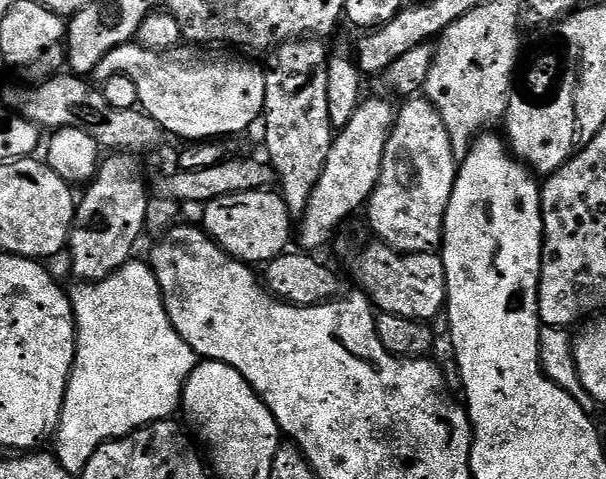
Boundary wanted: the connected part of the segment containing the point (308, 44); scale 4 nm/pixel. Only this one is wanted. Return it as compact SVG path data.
M302 38L299 40L291 40L288 44L283 44L280 48L276 49L276 51L268 57L268 59L270 58L269 64L266 63L264 65L267 94L265 95L263 125L265 124L265 148L269 151L269 157L267 157L267 160L271 165L279 184L281 180L281 185L279 185L281 197L287 202L290 213L293 214L300 214L305 211L307 202L311 198L311 192L315 190L315 186L319 182L319 174L323 174L323 166L327 162L327 154L331 150L335 135L335 129L332 122L329 120L329 115L327 114L327 66L329 65L331 52L330 49L325 49L325 43L326 41L321 38Z

